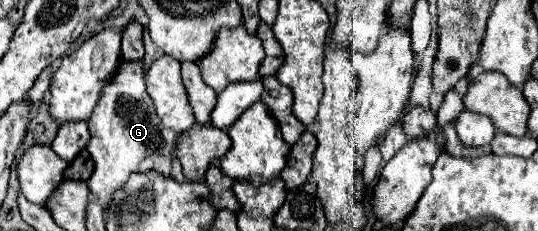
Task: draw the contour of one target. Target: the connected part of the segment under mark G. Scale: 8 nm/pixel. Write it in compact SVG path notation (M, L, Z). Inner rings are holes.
M134 18L122 30L122 62L112 76L112 80L102 88L100 100L88 120L90 140L86 150L94 160L94 174L86 182L90 192L98 196L100 206L106 208L112 194L120 190L132 172L158 170L170 176L172 150L176 144L176 134L172 128L160 124L160 118L154 112L154 104L146 92L144 84L144 44L142 44L142 24ZM132 60L132 62L128 62Z

